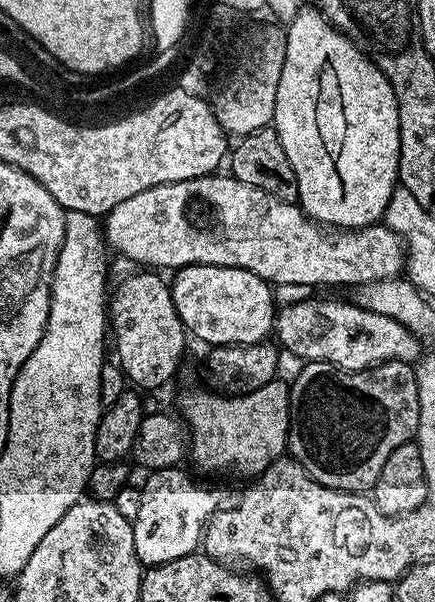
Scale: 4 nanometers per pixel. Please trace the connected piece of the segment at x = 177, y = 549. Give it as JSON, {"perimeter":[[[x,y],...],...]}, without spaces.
{"perimeter":[[[174,467],[171,469],[159,469],[148,474],[149,477],[143,484],[141,489],[141,502],[139,503],[139,515],[133,520],[133,534],[135,535],[135,551],[137,552],[137,557],[140,559],[142,566],[152,567],[154,565],[162,565],[168,561],[174,561],[180,557],[185,557],[188,553],[198,552],[199,546],[203,541],[203,534],[205,532],[205,522],[217,512],[218,509],[222,508],[223,500],[221,501],[221,493],[217,489],[208,489],[205,485],[196,485],[187,474],[184,473],[184,468]]]}

